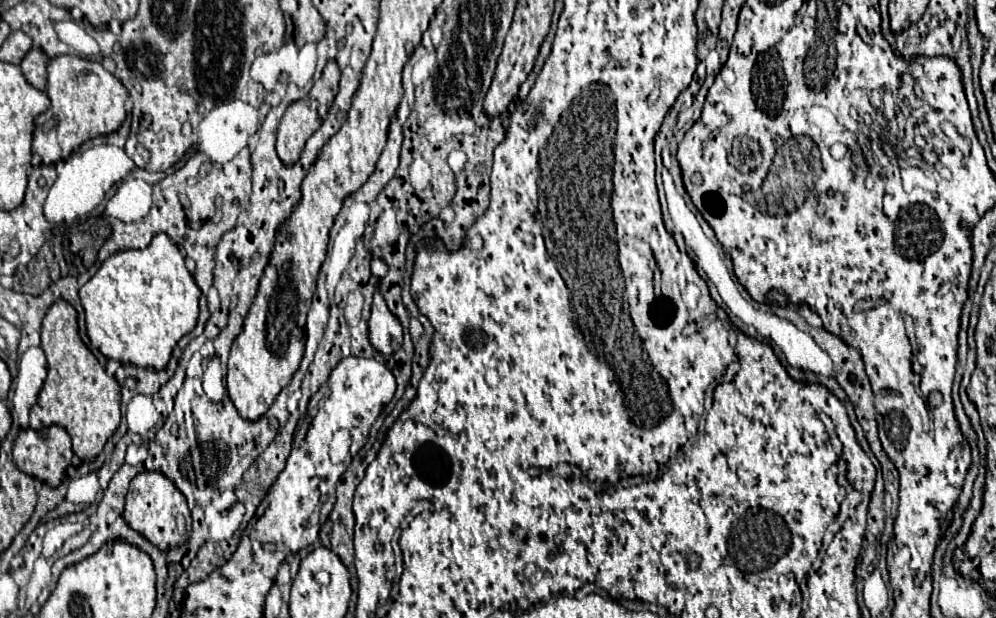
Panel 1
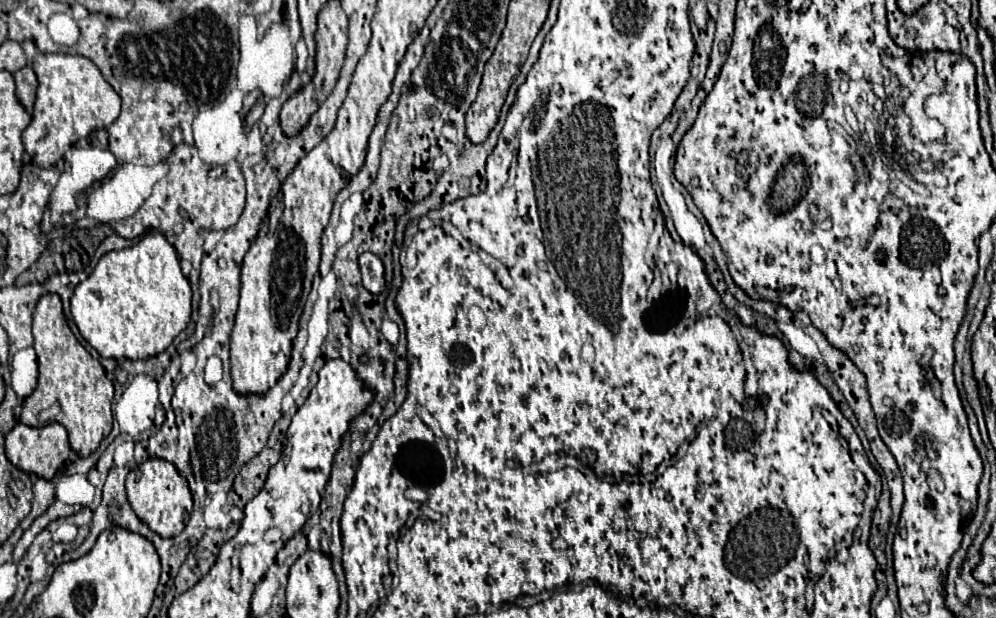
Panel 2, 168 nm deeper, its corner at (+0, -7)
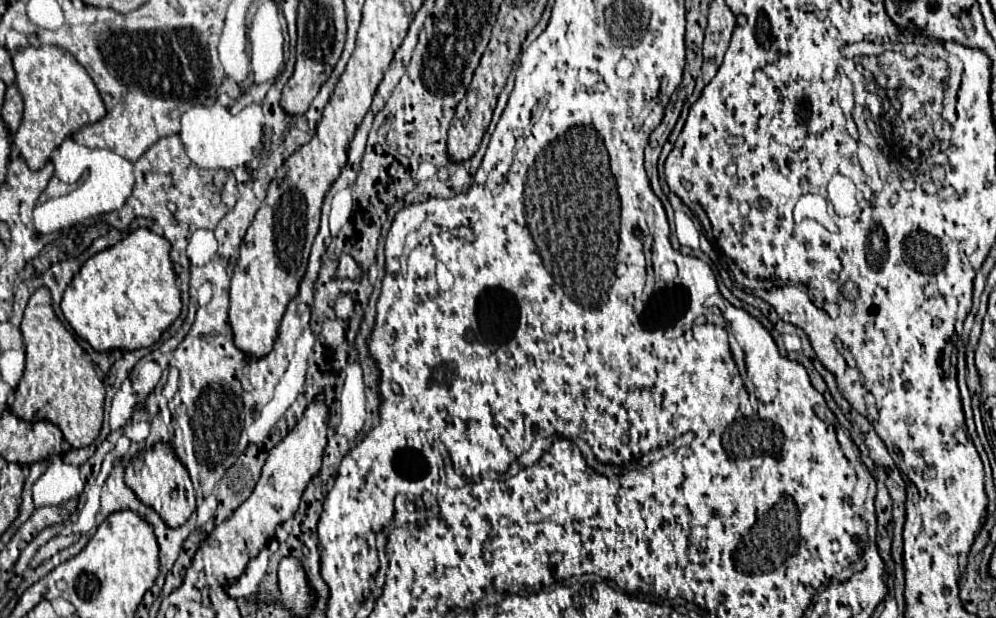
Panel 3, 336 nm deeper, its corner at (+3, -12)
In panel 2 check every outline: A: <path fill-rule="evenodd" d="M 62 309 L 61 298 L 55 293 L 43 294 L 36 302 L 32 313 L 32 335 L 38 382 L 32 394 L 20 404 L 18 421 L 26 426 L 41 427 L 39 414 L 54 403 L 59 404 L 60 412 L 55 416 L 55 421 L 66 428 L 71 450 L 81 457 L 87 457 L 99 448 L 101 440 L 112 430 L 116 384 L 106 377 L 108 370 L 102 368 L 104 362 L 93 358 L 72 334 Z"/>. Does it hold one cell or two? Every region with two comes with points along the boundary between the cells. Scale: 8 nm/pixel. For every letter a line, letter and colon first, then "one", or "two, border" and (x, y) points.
A: one

